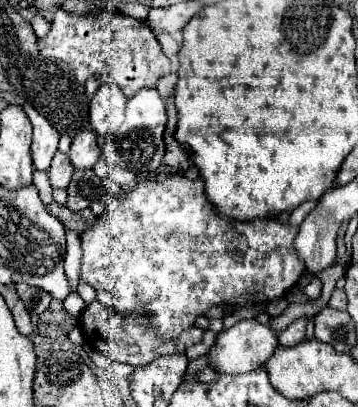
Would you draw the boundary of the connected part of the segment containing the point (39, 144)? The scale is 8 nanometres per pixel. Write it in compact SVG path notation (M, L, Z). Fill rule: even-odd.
M30 104L24 106L30 122L32 122L32 128L34 128L34 134L32 134L32 146L30 146L30 152L32 152L32 162L34 162L34 170L48 170L50 168L50 162L52 162L52 156L54 152L58 150L58 130L54 130L54 126L44 118L40 116Z

